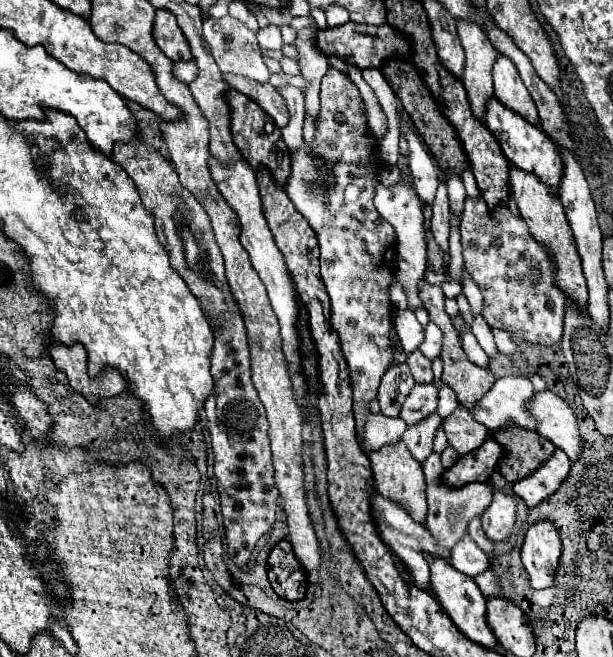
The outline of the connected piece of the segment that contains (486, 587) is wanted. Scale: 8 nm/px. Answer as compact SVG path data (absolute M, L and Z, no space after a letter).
M491 569L485 571L481 575L478 575L474 578L475 583L479 585L479 589L481 589L481 593L485 595L485 597L501 597L501 588L499 585L499 580L497 576Z

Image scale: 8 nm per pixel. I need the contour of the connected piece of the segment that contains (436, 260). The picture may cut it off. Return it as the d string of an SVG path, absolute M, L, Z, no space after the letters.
M427 229L427 233L425 233L425 241L427 241L427 265L429 265L429 269L445 271L445 261L443 261L441 247L437 245L431 229Z

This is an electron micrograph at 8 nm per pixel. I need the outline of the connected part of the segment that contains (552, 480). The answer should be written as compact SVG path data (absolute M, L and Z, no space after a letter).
M555 449L553 455L541 463L537 471L533 471L527 479L521 479L513 485L513 491L529 505L535 507L543 499L547 499L551 493L555 493L561 485L561 481L567 477L571 467L571 461L563 451Z

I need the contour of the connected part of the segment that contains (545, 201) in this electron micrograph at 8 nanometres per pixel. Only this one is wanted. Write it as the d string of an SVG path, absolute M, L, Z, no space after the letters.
M509 163L509 183L517 209L521 217L527 221L531 235L551 251L557 263L557 285L565 291L569 299L577 301L581 309L587 307L587 287L581 271L581 259L575 247L575 237L571 235L571 227L567 227L567 217L563 215L563 203L559 203L559 195L553 189L549 189L541 179L535 179L531 171L519 171L513 163Z

